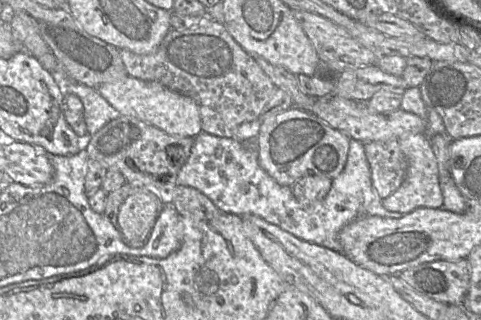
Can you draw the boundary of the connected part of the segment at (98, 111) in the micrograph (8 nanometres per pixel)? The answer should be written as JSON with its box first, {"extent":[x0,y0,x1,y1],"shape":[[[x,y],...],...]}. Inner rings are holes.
{"extent":[60,80,121,136],"shape":[[[67,80],[60,84],[60,89],[65,96],[74,94],[81,100],[87,133],[90,136],[121,115],[94,88]]]}

